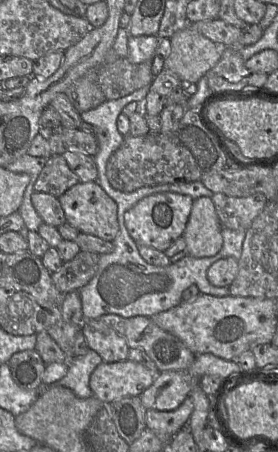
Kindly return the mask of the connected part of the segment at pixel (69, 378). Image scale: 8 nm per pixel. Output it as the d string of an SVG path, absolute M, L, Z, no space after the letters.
M89 349L83 356L70 358L67 374L52 385L67 387L79 398L90 398L94 396L89 386L90 376L102 362L101 356L96 351Z

